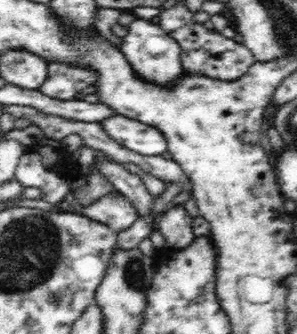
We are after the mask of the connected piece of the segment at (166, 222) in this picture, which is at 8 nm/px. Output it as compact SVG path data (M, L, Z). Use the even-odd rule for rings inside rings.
M182 205L170 206L158 219L157 229L165 237L168 253L186 248L196 238L192 218Z

